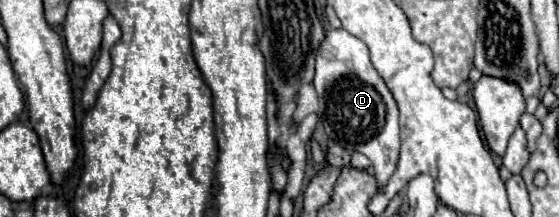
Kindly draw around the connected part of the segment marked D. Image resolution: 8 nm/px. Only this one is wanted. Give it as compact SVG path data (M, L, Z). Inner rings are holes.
M328 29L316 51L314 87L320 99L318 115L326 135L340 147L364 153L374 165L378 187L384 187L398 163L398 107L384 79L372 67L366 45L346 29Z

